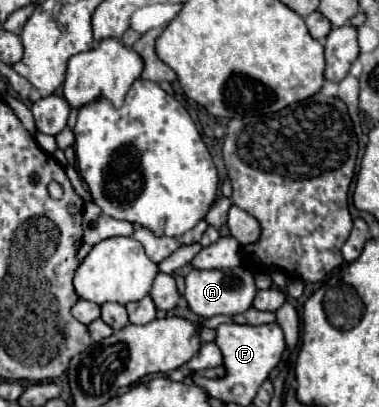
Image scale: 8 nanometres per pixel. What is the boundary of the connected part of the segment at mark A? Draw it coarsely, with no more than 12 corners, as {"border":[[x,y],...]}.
{"border":[[247,268],[191,270],[185,300],[201,316],[235,316],[257,294]]}

